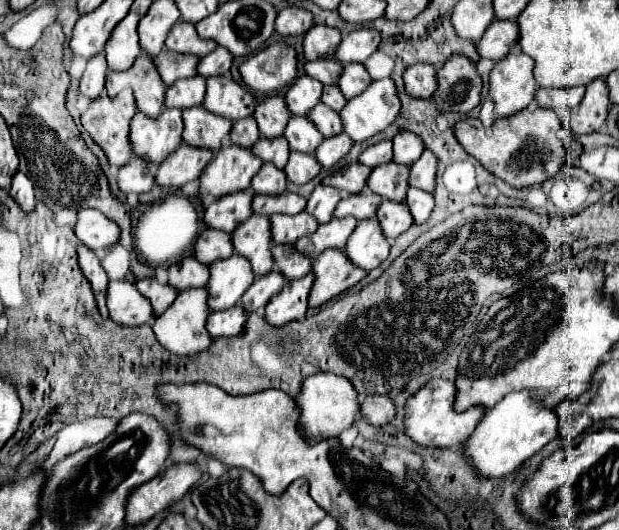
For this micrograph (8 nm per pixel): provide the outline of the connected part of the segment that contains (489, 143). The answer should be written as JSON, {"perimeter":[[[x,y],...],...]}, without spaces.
{"perimeter":[[[526,107],[508,119],[506,117],[496,119],[490,129],[486,129],[480,119],[470,119],[470,117],[462,119],[456,123],[454,133],[456,139],[462,143],[462,147],[472,157],[476,157],[486,171],[500,177],[514,189],[524,189],[524,187],[540,185],[546,179],[552,179],[562,169],[568,155],[572,159],[582,155],[582,145],[578,145],[578,141],[574,141],[570,149],[564,147],[562,139],[558,137],[560,129],[562,123],[556,111],[542,107],[534,107],[534,109]]]}

